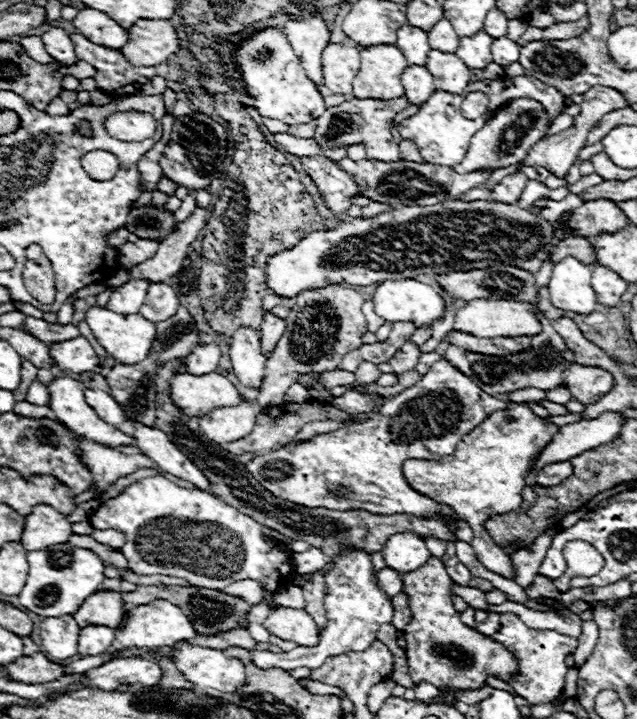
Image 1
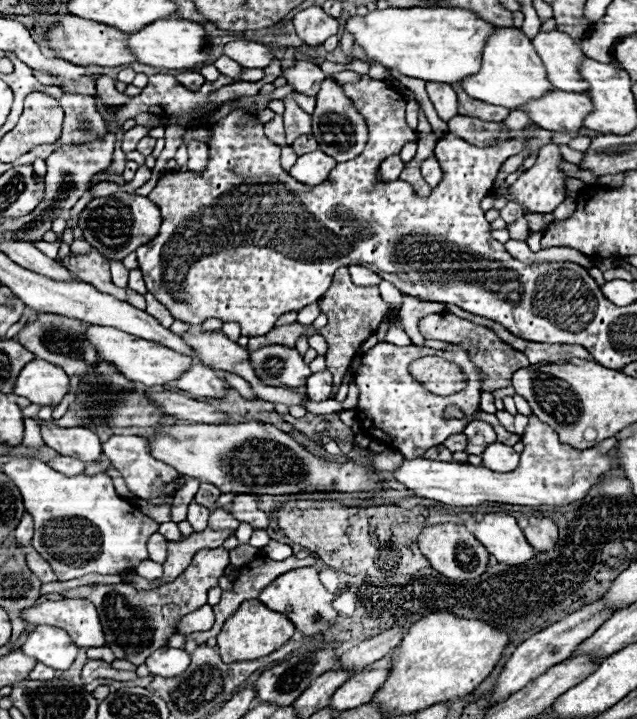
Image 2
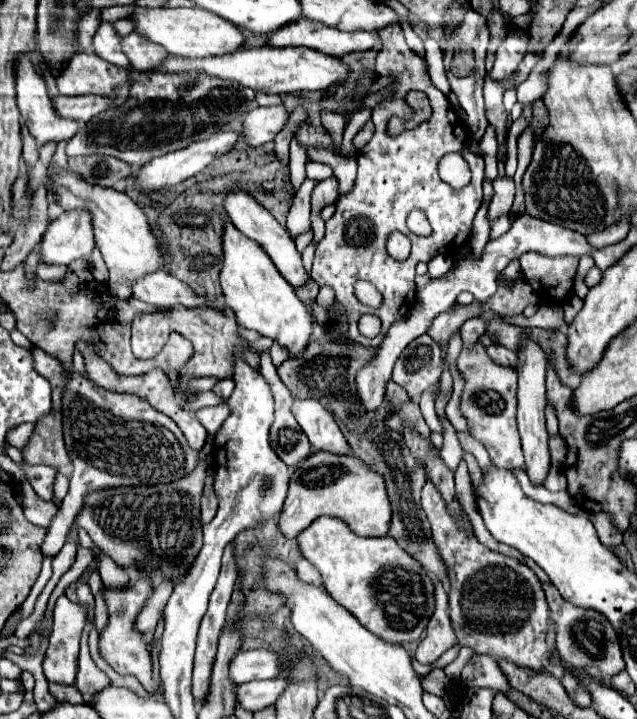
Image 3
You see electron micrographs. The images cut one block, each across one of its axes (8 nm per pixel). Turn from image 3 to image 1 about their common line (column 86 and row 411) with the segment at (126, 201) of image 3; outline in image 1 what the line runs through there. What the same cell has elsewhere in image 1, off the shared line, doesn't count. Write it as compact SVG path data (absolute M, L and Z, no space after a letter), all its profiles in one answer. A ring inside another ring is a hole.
M210 372L204 376L176 374L172 378L172 400L188 416L202 416L214 408L238 406L242 396L238 388L222 374Z

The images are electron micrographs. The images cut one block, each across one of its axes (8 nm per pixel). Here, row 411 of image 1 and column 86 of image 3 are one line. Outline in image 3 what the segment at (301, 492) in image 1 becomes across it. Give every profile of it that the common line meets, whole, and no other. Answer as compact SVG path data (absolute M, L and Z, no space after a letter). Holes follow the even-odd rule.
M72 372L70 384L64 392L62 420L66 450L72 458L74 472L58 518L54 518L48 528L44 556L56 556L64 546L68 530L74 526L74 520L84 506L84 496L116 486L154 486L174 482L192 472L200 462L200 450L188 446L174 420L154 410L138 396L96 388L94 382L76 372Z

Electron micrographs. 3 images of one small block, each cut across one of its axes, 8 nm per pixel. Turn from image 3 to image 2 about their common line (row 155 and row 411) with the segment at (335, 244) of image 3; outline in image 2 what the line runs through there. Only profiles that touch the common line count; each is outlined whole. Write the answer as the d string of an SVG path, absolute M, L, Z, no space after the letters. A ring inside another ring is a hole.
M378 342L372 350L368 350L362 356L360 366L356 368L354 382L360 388L360 400L356 406L360 424L364 426L364 430L370 436L380 438L388 446L402 452L402 456L406 460L424 456L424 452L428 448L438 446L448 436L460 434L464 430L464 426L468 424L466 420L454 420L454 418L446 420L444 418L444 410L448 406L458 406L468 418L480 410L478 408L480 394L482 394L480 376L478 376L476 366L472 366L472 362L468 360L468 352L462 346L456 346L454 350L434 350L434 348L418 348L412 344L410 346L394 346L390 342ZM422 356L442 356L444 360L455 363L468 379L466 388L452 396L434 396L432 392L428 392L418 380L412 378L412 374L408 370L410 362L414 362Z

